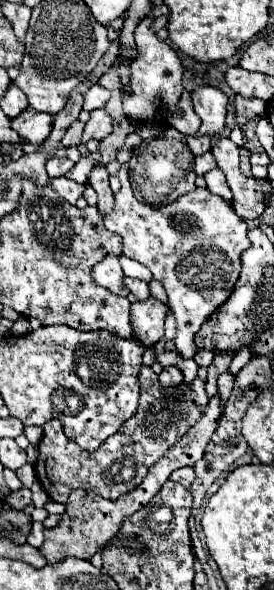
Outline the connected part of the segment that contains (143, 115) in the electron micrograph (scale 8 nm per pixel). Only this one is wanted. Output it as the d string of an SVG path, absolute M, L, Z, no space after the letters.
M151 17L143 19L135 29L135 41L141 51L141 57L135 59L131 67L133 95L125 95L125 104L123 104L126 117L138 122L154 119L156 115L165 115L167 111L177 111L177 101L183 93L181 61L167 43L157 39L157 35L151 31L151 21L153 21Z

